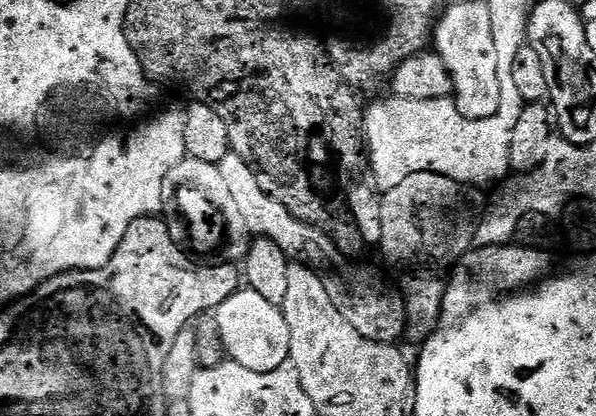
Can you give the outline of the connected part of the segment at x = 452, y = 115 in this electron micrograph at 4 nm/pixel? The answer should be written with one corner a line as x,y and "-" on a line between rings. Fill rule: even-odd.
508,52
503,53
500,58
501,65
506,67
502,70
502,83
500,84
500,105
497,108
495,116
485,118
484,120
468,120
464,116
460,116
460,112
456,108
453,97
437,98
436,100
412,100
411,98
399,98
397,96
391,97
391,102
374,102
371,106
367,105
364,110
364,142
368,147
368,170
371,170
373,181
376,183
379,191
385,192
396,188
396,184
401,184
403,180
408,180
408,176
416,176
416,172
432,172
440,176
448,176
452,180
461,182
467,188
478,188
474,186
490,186
493,182
501,180
505,174
511,173
510,168
510,137
516,130
516,124
523,116
526,103
520,92
516,92
516,80
512,80
512,72
510,65
514,59
514,54

